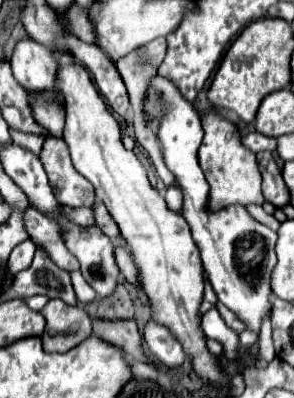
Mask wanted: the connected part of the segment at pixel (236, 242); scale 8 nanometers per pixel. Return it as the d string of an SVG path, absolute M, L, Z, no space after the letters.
M155 73L147 85L159 97L159 127L157 127L157 141L161 147L163 161L167 169L173 173L175 183L181 187L183 193L183 207L181 215L191 227L191 235L201 251L203 267L209 277L209 283L217 295L217 299L231 309L237 319L245 325L245 329L259 333L261 323L265 317L271 315L271 273L275 267L275 243L277 233L269 227L255 221L245 207L229 205L221 211L209 211L209 183L203 177L199 167L197 149L203 139L203 125L201 115L187 101L177 85L159 73Z

